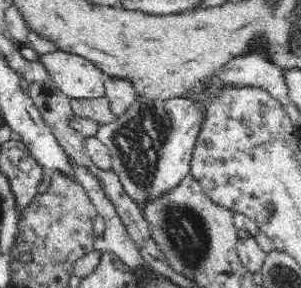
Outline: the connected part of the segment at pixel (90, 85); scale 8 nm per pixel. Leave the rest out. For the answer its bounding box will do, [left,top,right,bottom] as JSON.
[39,50,105,98]

